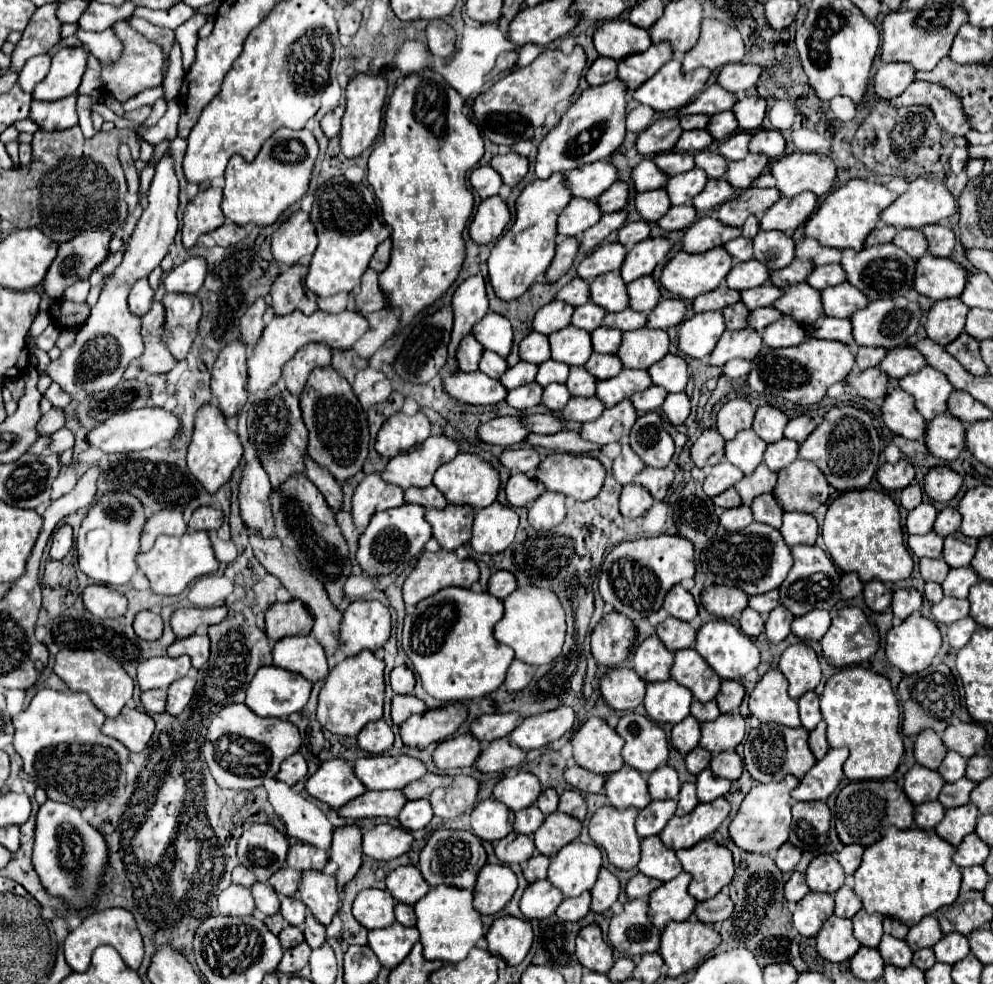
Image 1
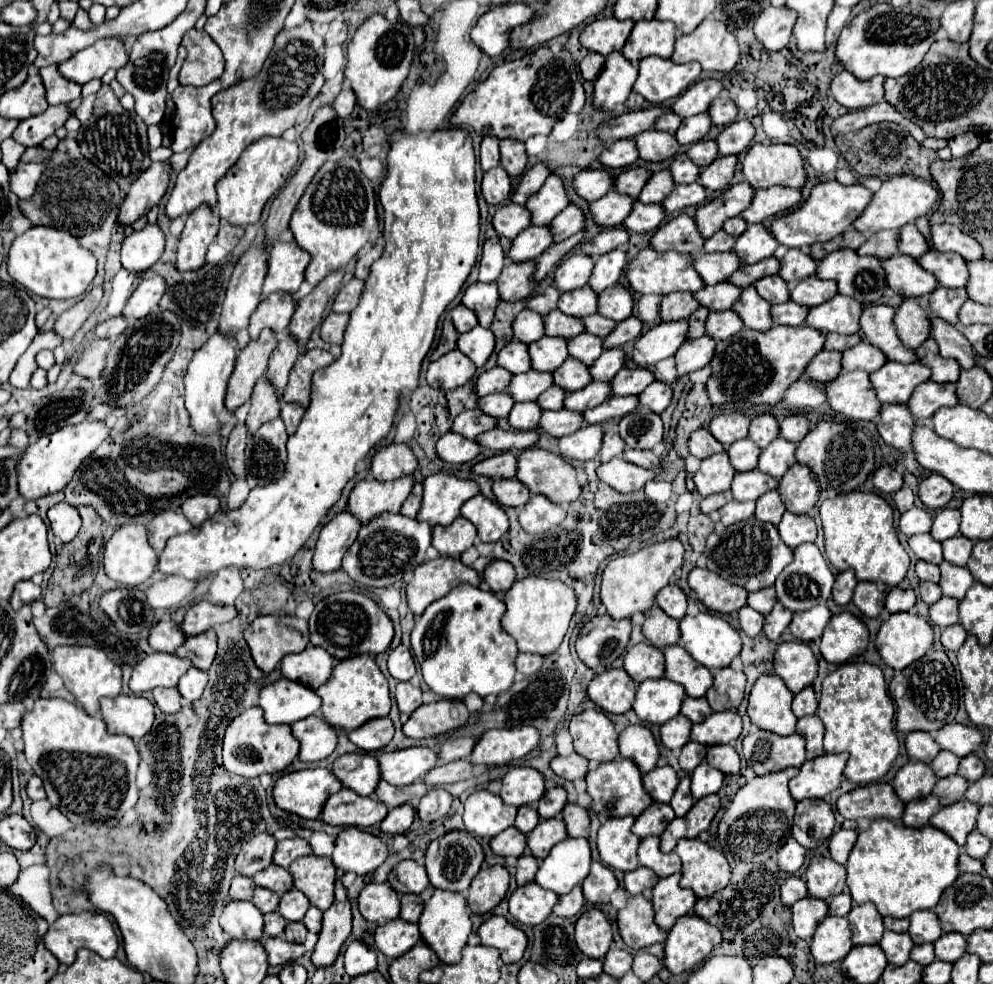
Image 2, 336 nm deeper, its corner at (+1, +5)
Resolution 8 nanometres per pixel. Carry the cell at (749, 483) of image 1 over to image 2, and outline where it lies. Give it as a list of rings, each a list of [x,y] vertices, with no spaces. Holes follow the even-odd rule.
[[[749,470],[749,472],[737,472],[731,484],[731,492],[733,498],[739,502],[747,502],[747,500],[757,500],[759,496],[763,496],[769,490],[775,490],[779,486],[779,480],[763,474],[761,470]]]

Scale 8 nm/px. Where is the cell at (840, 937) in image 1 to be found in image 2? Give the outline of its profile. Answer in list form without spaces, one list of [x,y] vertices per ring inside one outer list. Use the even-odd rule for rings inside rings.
[[[827,916],[815,930],[811,942],[811,954],[819,964],[831,964],[843,960],[853,948],[851,930],[847,918]]]

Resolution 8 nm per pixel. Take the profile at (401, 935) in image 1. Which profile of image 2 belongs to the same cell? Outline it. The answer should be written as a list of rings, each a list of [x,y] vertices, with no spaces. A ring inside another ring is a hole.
[[[401,918],[389,920],[381,926],[377,926],[377,930],[375,930],[375,944],[389,958],[403,956],[419,940],[421,940],[419,926],[411,924],[411,922],[405,922]]]

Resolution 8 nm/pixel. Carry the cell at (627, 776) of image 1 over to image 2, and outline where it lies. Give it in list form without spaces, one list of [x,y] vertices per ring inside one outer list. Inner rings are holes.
[[[617,758],[613,762],[597,764],[595,768],[591,768],[587,772],[585,782],[587,782],[587,794],[595,802],[595,804],[589,806],[589,810],[595,812],[595,814],[607,812],[609,818],[639,816],[653,802],[651,796],[645,792],[643,784],[641,784],[641,772],[639,772],[639,768],[631,760],[627,760],[627,758]]]

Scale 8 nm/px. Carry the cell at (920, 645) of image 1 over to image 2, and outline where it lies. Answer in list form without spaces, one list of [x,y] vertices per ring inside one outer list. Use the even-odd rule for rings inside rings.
[[[911,612],[891,614],[891,618],[881,624],[875,646],[887,666],[891,666],[893,670],[903,670],[909,664],[913,664],[915,660],[919,660],[921,656],[925,656],[925,652],[933,646],[933,628],[929,626],[927,620],[923,620],[921,616],[911,614]]]

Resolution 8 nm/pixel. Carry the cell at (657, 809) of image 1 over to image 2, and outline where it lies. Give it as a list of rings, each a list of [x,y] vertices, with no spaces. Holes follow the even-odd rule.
[[[653,802],[649,808],[645,808],[635,824],[633,824],[633,832],[639,838],[647,838],[647,836],[659,836],[663,834],[663,830],[667,828],[667,824],[675,818],[675,812],[669,804],[661,804],[661,802]]]

